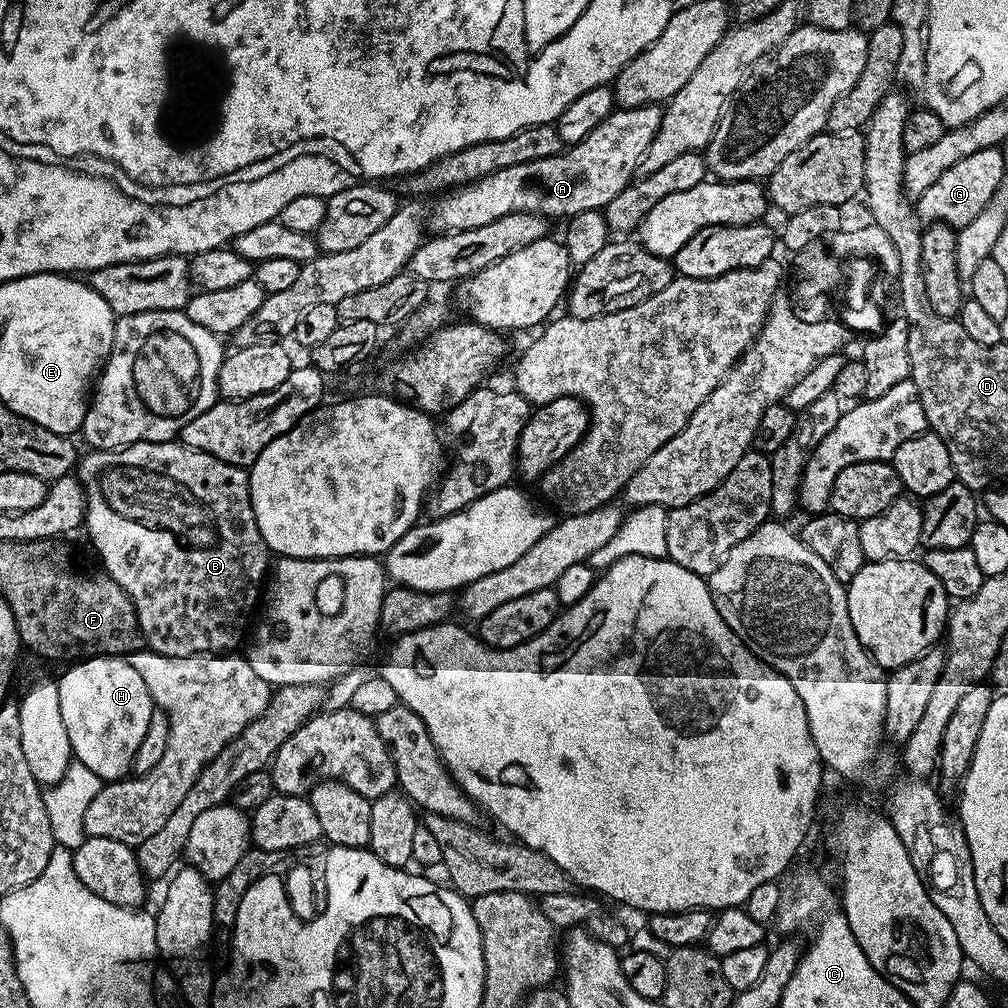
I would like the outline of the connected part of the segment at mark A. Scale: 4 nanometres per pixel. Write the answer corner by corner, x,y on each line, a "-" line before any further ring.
660,104
614,110
601,124
594,126
594,130
590,130
590,134
586,134
582,142
565,147
563,152
550,158
538,158
538,162
522,162
522,166
506,166
506,170
498,170
486,178
475,180
473,184
464,184
461,188
445,191
427,213
427,227
433,233
443,234
474,230
478,226
486,226
486,222
506,218
506,214
511,212
538,212
545,218
567,218
574,214
582,214
582,210
603,210
632,183
637,175
640,160
646,154
650,142
654,140
654,134
658,132
663,117
664,108

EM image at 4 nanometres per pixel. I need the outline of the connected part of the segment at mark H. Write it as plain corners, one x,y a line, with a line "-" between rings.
89,656
87,660
65,668
68,669
64,677
59,677
58,683
62,722
70,738
73,757
89,767
104,782
127,777
132,772
134,754
138,754
138,746
142,746
142,738
146,738
146,730
154,711
152,695
146,690
146,682
142,682
138,670
134,670
134,666
130,666
130,662
122,656

